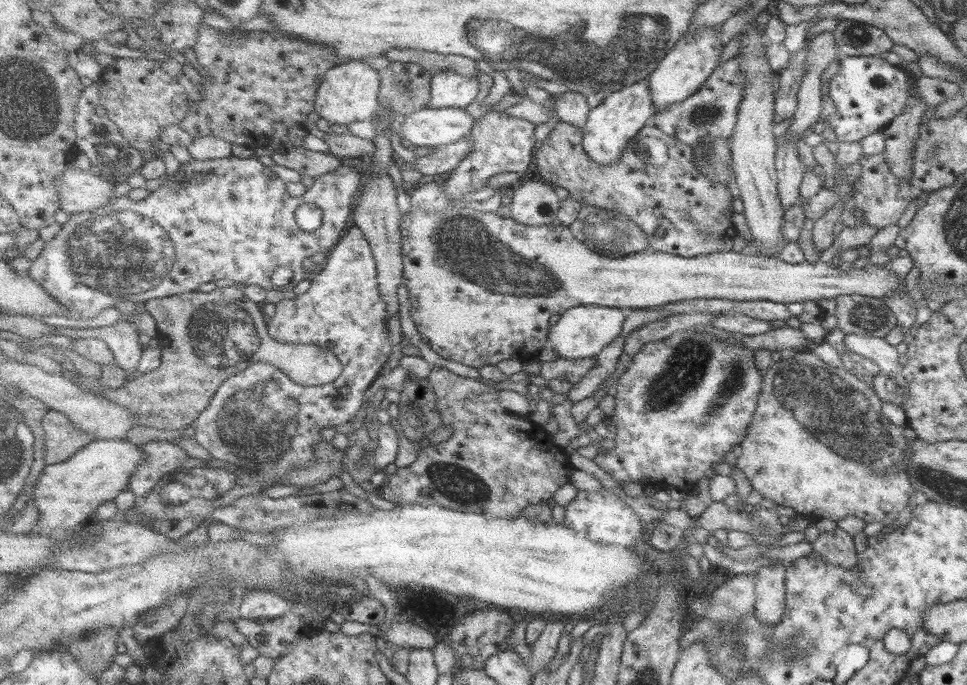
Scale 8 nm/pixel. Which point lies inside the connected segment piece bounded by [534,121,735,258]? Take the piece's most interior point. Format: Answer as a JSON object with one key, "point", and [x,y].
{"point":[685,214]}

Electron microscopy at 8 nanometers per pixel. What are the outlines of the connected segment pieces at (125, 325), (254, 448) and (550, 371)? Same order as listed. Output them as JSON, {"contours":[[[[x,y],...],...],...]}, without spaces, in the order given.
{"contours":[[[[119,321],[113,326],[101,328],[78,329],[72,324],[66,327],[56,327],[59,335],[69,335],[73,338],[100,338],[113,351],[117,366],[121,367],[128,376],[128,382],[138,374],[137,365],[142,359],[144,347],[139,344],[139,333],[131,321]]],[[[352,224],[343,233],[340,242],[332,248],[323,265],[311,279],[310,288],[294,299],[282,299],[276,304],[274,317],[268,322],[269,334],[279,342],[288,344],[316,344],[331,348],[344,364],[342,375],[331,384],[303,385],[295,382],[279,367],[269,363],[251,363],[234,373],[212,398],[212,403],[196,420],[194,437],[211,453],[206,466],[224,468],[227,472],[248,470],[258,472],[269,480],[269,485],[285,485],[285,476],[298,466],[309,465],[315,458],[314,444],[320,442],[323,430],[329,425],[348,424],[352,430],[353,417],[363,406],[365,392],[377,380],[381,368],[393,356],[393,344],[387,331],[390,317],[388,304],[382,297],[378,280],[378,267],[372,245],[363,230]]],[[[597,356],[576,359],[575,361],[559,357],[553,361],[540,362],[540,377],[549,380],[564,380],[577,384],[587,373],[598,365]]]]}

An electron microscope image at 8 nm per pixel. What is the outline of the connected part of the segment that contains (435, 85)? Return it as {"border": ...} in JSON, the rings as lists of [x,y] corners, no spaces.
{"border":[[[441,70],[432,78],[431,108],[465,108],[475,102],[479,94],[476,78],[463,76],[454,70]]]}

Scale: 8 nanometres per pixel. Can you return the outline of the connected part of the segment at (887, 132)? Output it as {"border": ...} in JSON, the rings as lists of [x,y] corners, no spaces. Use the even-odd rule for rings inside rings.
{"border":[[[909,97],[904,104],[905,108],[901,110],[899,116],[895,116],[889,124],[883,128],[880,133],[883,134],[884,142],[886,143],[884,148],[884,157],[886,163],[890,168],[890,171],[896,176],[902,179],[908,179],[910,177],[911,170],[911,151],[912,144],[915,142],[918,135],[918,126],[921,116],[926,111],[926,104],[922,101],[921,97]]]}

